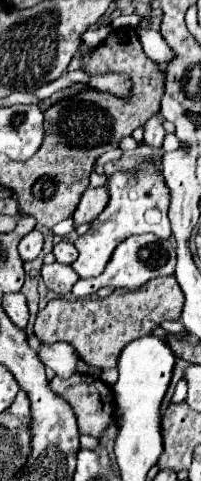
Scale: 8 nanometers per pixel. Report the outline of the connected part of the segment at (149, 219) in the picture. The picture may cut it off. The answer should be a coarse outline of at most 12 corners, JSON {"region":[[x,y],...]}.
{"region":[[153,156],[109,176],[109,204],[71,266],[99,276],[133,234],[171,238],[171,190]]}

